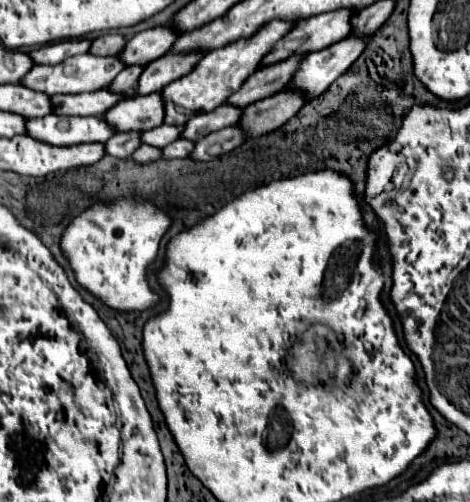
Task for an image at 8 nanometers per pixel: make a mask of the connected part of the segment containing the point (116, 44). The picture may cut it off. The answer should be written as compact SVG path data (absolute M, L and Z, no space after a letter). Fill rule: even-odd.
M117 33L101 35L101 37L93 39L91 53L95 53L95 55L117 55L119 51L123 51L125 43L127 43L127 37L123 37L123 35L117 35Z

